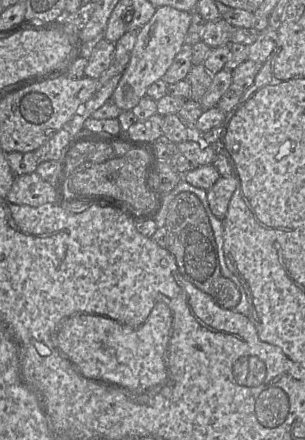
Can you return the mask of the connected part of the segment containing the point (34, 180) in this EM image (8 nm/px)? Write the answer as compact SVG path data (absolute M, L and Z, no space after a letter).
M36 172L15 176L13 185L6 196L12 204L41 206L55 204L53 185L44 181Z

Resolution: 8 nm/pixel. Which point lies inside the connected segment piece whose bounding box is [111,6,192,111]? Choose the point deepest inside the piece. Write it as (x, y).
(158, 42)

